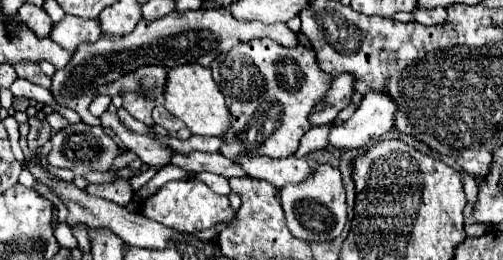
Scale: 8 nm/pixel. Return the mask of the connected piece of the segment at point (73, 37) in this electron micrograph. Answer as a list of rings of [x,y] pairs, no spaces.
[[[65,16],[59,24],[53,26],[51,38],[55,44],[63,46],[67,52],[75,52],[83,42],[97,42],[101,38],[99,20],[79,18],[79,16]]]

